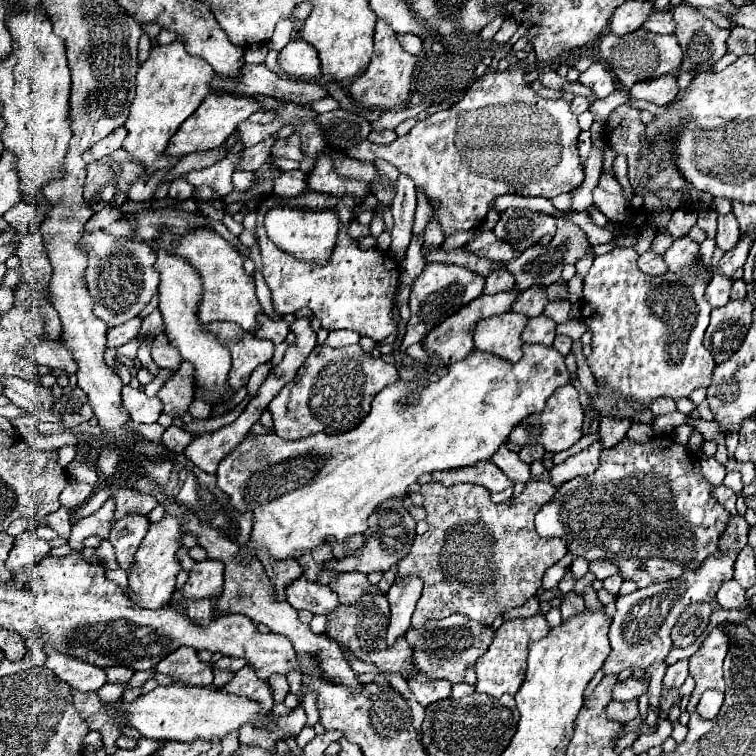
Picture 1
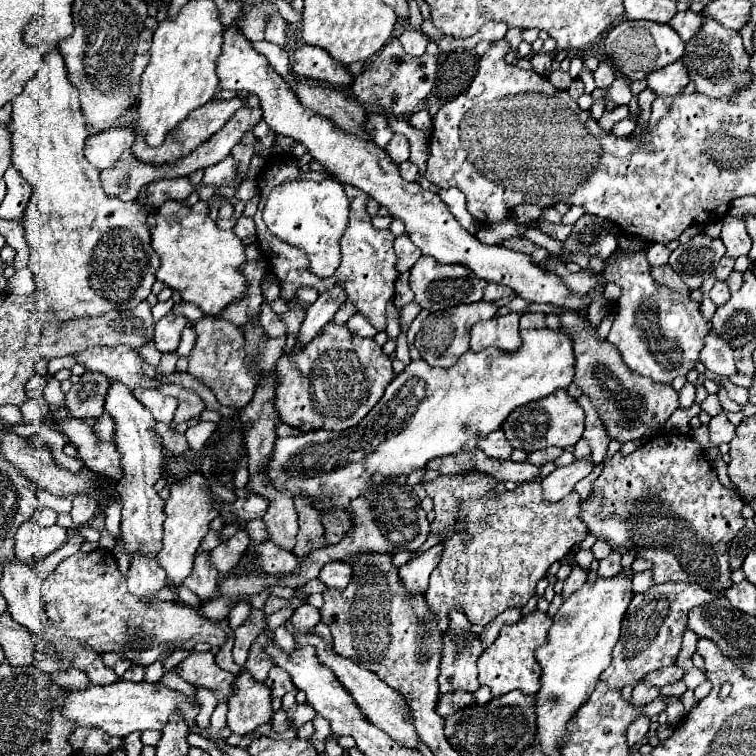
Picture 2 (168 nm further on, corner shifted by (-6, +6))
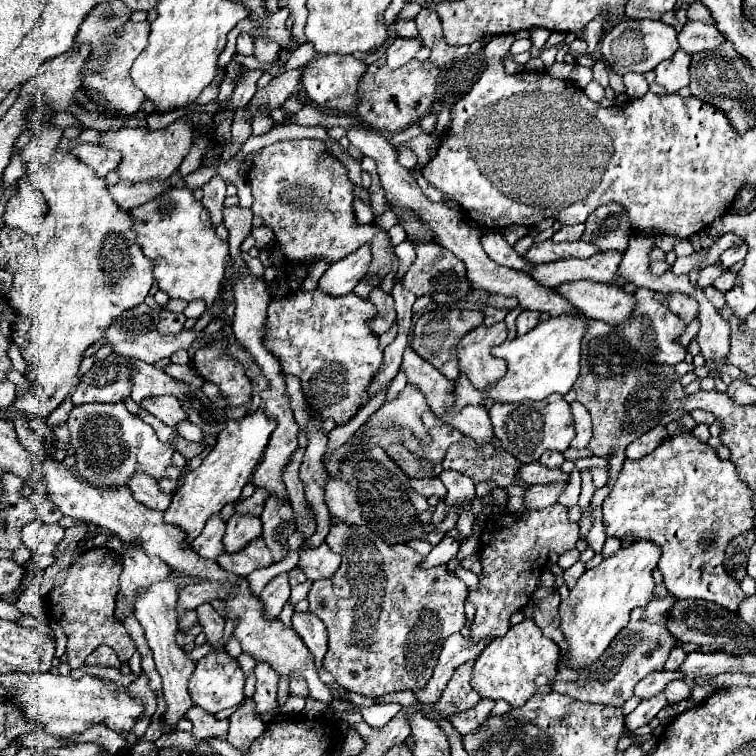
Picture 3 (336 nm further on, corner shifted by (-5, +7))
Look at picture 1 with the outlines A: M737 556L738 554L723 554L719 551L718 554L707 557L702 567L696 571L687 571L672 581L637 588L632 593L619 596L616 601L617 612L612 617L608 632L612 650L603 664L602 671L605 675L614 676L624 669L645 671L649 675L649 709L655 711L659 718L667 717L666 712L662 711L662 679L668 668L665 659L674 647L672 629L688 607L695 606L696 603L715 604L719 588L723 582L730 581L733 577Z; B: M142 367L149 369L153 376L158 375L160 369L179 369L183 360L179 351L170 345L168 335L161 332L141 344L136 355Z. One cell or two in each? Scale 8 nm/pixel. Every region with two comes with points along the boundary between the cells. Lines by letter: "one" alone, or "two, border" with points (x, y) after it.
A: one
B: two, border (152, 340), (151, 358), (160, 368)

